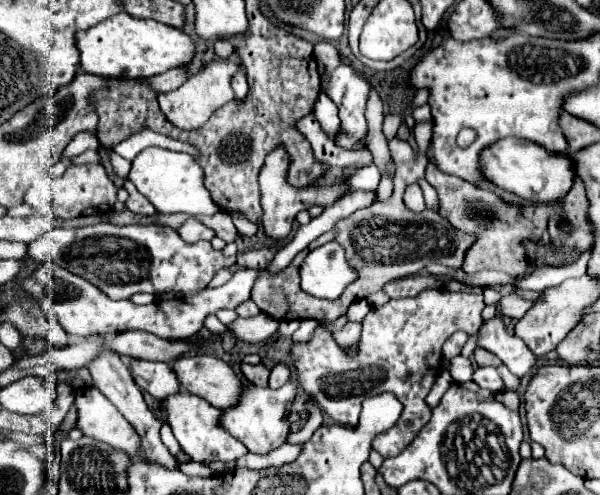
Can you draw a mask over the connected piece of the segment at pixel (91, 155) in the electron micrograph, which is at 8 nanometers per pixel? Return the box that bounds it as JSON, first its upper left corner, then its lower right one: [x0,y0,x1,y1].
[72,150,102,164]

